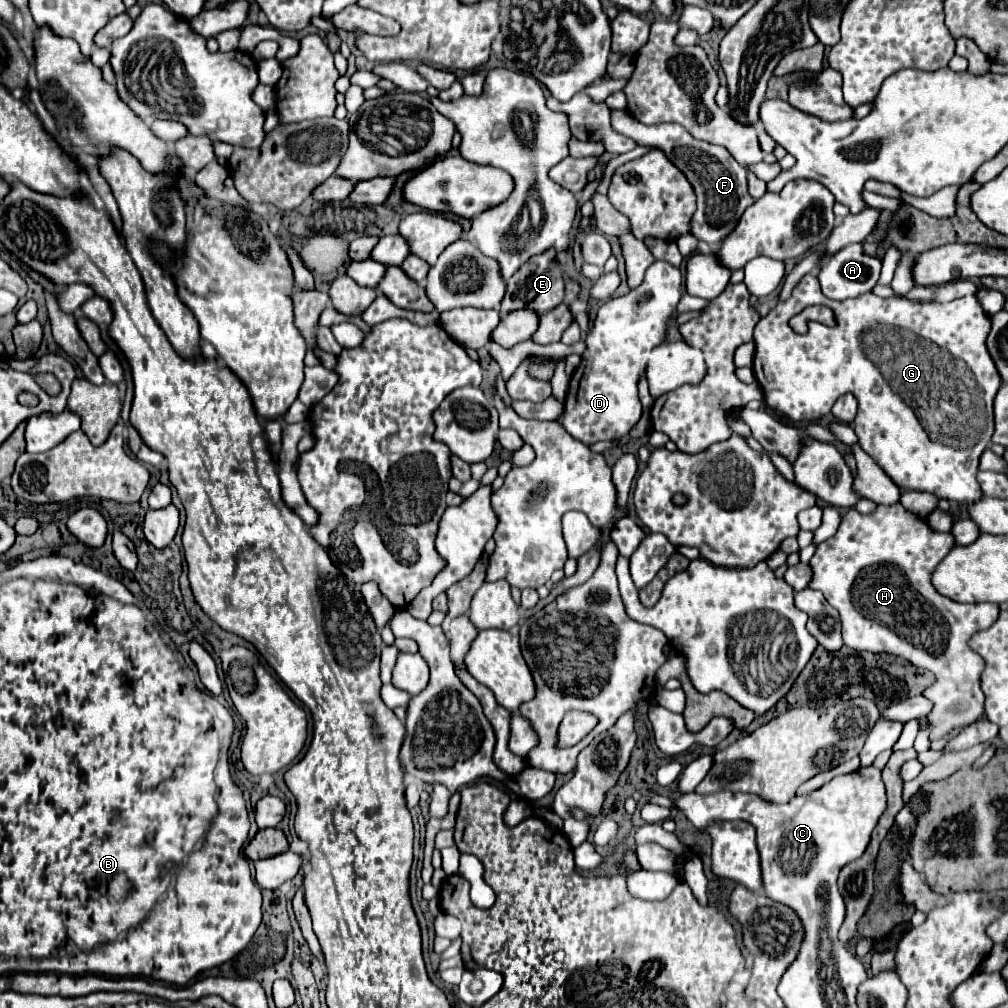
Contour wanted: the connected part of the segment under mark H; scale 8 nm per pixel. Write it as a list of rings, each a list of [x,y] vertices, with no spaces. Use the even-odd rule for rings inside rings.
[[[901,503],[897,505],[877,505],[875,513],[861,515],[855,509],[849,509],[843,515],[839,531],[817,545],[817,551],[811,559],[813,579],[809,583],[811,589],[819,589],[827,603],[833,605],[841,615],[843,625],[843,643],[853,649],[863,649],[871,653],[893,653],[905,657],[907,661],[915,661],[919,665],[929,665],[929,671],[935,673],[935,685],[923,691],[933,703],[933,709],[927,713],[925,723],[929,727],[929,739],[937,741],[949,735],[953,729],[975,723],[985,711],[985,697],[979,687],[979,675],[983,671],[983,659],[973,653],[967,645],[967,639],[987,629],[999,613],[999,605],[995,603],[971,603],[963,605],[939,595],[929,577],[937,563],[955,547],[951,533],[935,533],[927,527],[925,519],[913,515]]]

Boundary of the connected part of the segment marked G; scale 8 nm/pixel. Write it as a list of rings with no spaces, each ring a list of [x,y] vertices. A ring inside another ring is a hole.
[[[809,273],[799,281],[787,301],[777,303],[777,307],[755,325],[753,371],[769,407],[779,409],[795,423],[817,421],[829,413],[839,395],[853,393],[859,401],[855,417],[859,445],[899,489],[927,491],[939,499],[971,505],[983,497],[975,475],[979,471],[979,457],[991,445],[993,399],[1001,385],[1001,377],[985,347],[989,327],[991,317],[983,311],[975,295],[965,295],[949,303],[919,303],[905,297],[883,299],[873,293],[831,301],[821,293],[817,277]],[[809,305],[831,307],[837,325],[811,327],[807,335],[793,333],[789,319]]]

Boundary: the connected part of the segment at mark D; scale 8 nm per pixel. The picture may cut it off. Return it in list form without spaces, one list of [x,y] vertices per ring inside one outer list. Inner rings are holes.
[[[655,261],[643,283],[623,297],[605,301],[585,337],[585,351],[581,365],[571,375],[563,427],[581,443],[609,441],[627,435],[641,419],[641,403],[637,395],[639,379],[645,375],[649,353],[659,343],[665,343],[667,323],[673,317],[681,299],[681,273],[667,261]]]

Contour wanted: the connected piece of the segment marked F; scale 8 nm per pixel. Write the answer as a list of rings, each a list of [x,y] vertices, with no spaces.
[[[611,111],[611,125],[617,133],[635,139],[637,145],[663,151],[667,159],[671,159],[671,163],[675,163],[675,167],[683,171],[683,175],[693,185],[697,195],[697,211],[691,219],[691,233],[701,243],[707,243],[703,247],[707,247],[709,251],[713,247],[719,247],[721,239],[727,233],[731,233],[731,229],[735,229],[743,211],[751,203],[755,203],[755,199],[747,191],[747,171],[733,159],[733,155],[725,147],[697,141],[681,125],[671,125],[671,123],[661,123],[651,127],[641,125],[633,121],[631,115],[627,115],[627,111]]]

